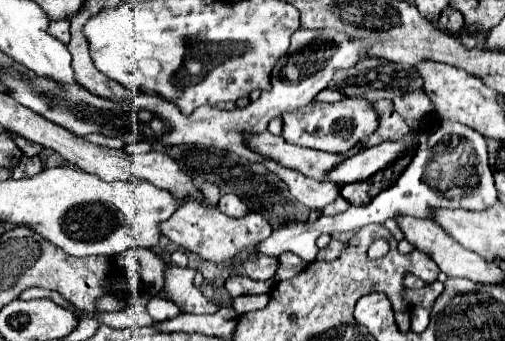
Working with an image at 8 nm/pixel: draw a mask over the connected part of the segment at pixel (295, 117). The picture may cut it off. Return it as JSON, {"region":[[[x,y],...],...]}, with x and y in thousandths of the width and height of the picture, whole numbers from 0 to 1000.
{"region":[[[693,282],[661,305],[614,299],[606,311],[594,311],[590,323],[558,334],[554,346],[558,346],[558,405],[566,405],[566,416],[669,452],[697,440],[725,399],[741,393],[741,381],[749,375],[749,334],[741,323],[741,305],[713,282]]]}

